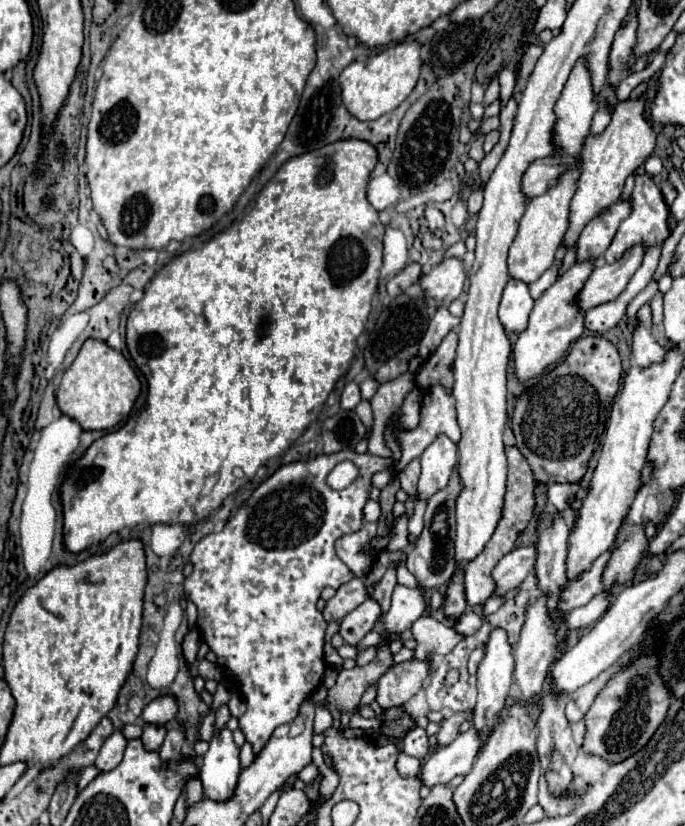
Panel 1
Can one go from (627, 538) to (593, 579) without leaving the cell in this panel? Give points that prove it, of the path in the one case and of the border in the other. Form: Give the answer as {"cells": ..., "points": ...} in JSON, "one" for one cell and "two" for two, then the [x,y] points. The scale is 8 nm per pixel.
{"cells":"two","points":[[603,591],[604,583],[602,580],[602,576],[604,575],[604,570],[606,570],[608,564],[610,563],[613,549]]}

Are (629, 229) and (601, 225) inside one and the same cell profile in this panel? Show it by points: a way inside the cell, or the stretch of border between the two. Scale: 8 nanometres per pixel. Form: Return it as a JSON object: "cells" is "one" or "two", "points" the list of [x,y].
{"cells":"two","points":[[602,260],[603,253],[608,249],[608,246],[612,243],[613,237],[616,235],[616,232],[618,231],[620,224],[632,213],[631,197]]}

